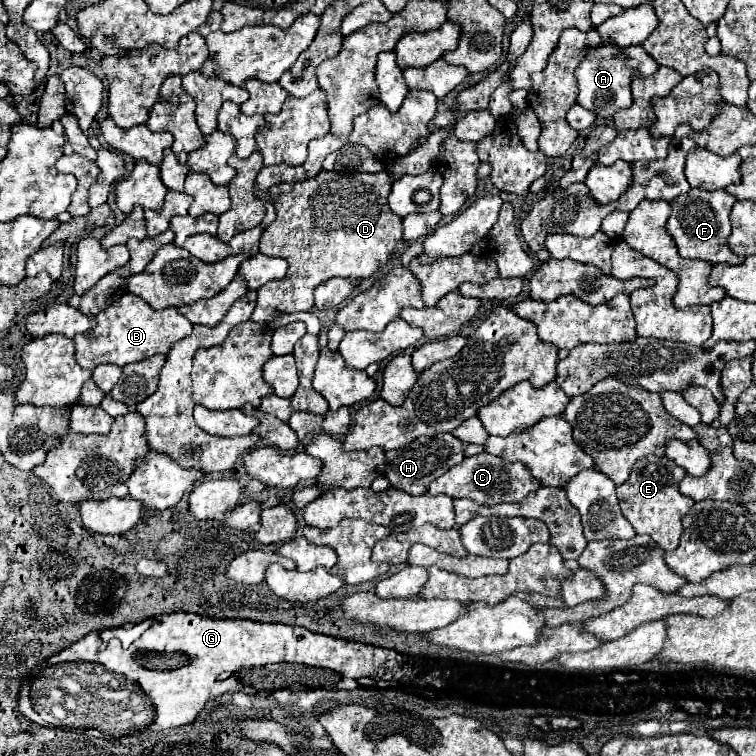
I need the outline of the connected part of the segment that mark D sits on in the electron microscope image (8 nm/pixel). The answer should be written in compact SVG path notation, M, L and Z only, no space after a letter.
M320 172L316 178L302 182L280 182L272 186L270 194L274 198L276 220L262 232L260 252L266 256L280 256L288 260L290 268L284 280L270 282L258 290L258 304L252 312L252 322L274 326L274 316L308 312L312 308L312 292L320 282L328 278L368 278L374 276L392 256L396 244L402 240L402 218L392 214L388 208L392 178L386 172L378 174L336 174Z

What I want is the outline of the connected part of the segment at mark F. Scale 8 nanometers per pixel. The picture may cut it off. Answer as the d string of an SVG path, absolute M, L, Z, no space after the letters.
M696 188L672 200L672 212L666 226L684 258L706 260L712 264L742 264L744 262L744 256L736 256L728 246L728 236L732 232L732 224L728 216L734 202L736 198L728 194L726 190L706 192Z

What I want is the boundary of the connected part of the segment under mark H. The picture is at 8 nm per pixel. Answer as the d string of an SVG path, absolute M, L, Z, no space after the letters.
M452 434L424 436L416 438L416 442L410 442L404 448L386 452L386 478L398 490L406 490L408 494L424 494L428 492L428 484L432 482L432 478L438 478L444 470L460 464L462 460L464 460L464 442L460 442Z

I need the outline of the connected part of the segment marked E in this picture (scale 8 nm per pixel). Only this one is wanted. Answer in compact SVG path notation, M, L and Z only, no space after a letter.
M648 456L642 458L632 466L630 478L616 488L620 508L624 518L632 524L636 534L648 534L654 538L658 546L664 550L676 550L680 534L682 534L682 518L688 514L692 508L694 500L688 496L682 496L678 492L678 484L686 476L684 468L674 464L668 458L658 458L658 456Z

